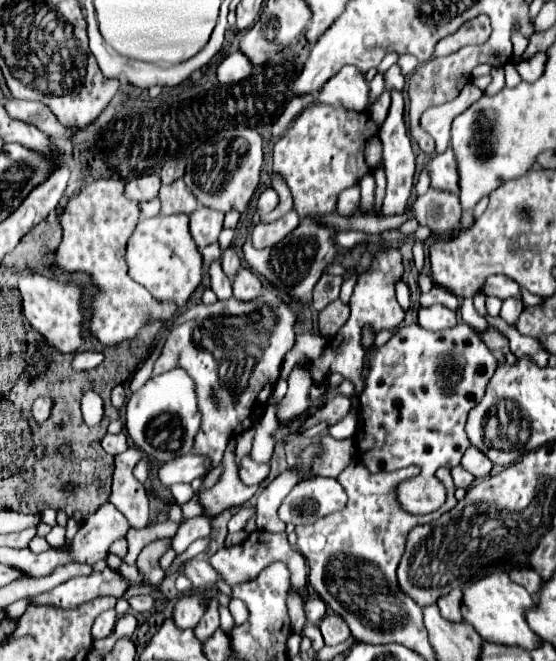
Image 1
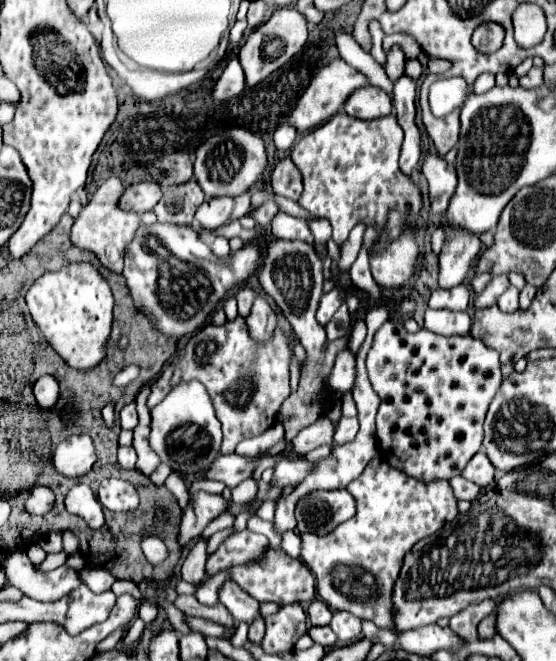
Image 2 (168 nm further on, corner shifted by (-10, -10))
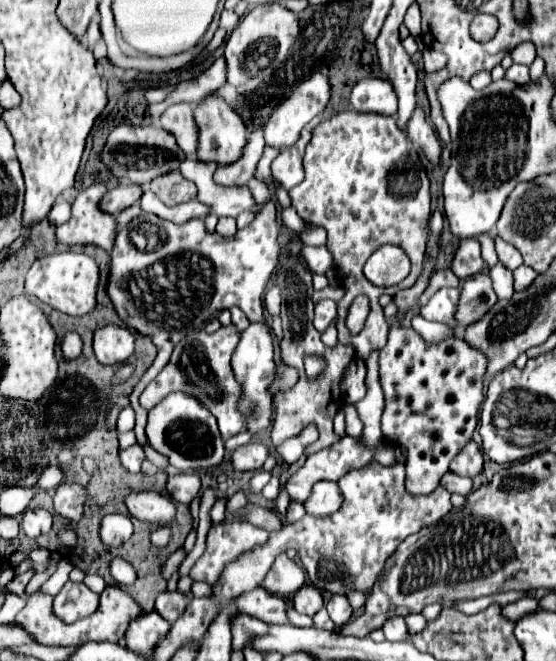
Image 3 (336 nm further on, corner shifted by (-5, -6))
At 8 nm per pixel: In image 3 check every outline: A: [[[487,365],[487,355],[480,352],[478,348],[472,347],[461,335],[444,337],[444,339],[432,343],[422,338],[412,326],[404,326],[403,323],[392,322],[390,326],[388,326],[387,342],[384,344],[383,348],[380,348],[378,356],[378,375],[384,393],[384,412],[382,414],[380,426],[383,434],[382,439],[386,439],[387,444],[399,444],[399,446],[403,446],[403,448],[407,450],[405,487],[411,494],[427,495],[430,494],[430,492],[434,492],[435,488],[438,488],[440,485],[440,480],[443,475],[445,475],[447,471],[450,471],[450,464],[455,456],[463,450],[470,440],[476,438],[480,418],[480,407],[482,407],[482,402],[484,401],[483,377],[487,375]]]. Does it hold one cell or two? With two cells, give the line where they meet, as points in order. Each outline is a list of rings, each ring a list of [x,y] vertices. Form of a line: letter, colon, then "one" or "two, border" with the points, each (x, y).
A: one

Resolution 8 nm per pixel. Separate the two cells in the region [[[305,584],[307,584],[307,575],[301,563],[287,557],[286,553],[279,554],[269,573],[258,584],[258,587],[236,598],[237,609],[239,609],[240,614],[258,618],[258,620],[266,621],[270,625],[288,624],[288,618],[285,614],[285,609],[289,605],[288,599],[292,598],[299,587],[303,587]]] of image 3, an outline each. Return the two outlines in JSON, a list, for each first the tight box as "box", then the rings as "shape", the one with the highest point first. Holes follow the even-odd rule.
[{"box":[258,553,307,598],"shape":[[[286,553],[279,554],[273,562],[269,573],[258,587],[267,590],[270,594],[292,598],[299,587],[307,584],[306,571],[301,563],[287,557]]]},{"box":[236,587,289,625],"shape":[[[257,587],[236,598],[240,614],[258,618],[270,625],[288,624],[285,609],[289,605],[286,597],[270,594],[267,590]]]}]

